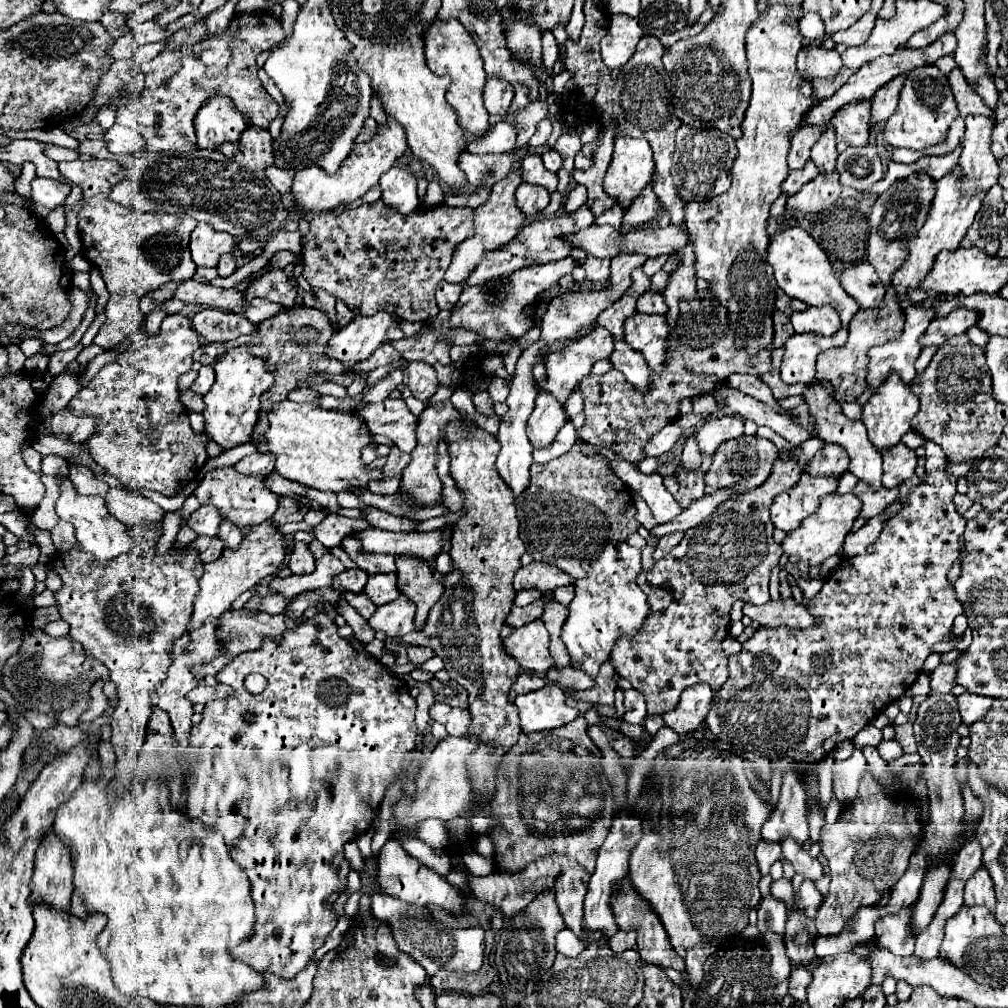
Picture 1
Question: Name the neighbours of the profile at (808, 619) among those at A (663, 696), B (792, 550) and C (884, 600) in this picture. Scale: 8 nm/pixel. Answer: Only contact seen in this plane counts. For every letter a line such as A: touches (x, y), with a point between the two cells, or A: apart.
A: touches (757, 604)
B: apart
C: touches (796, 628)

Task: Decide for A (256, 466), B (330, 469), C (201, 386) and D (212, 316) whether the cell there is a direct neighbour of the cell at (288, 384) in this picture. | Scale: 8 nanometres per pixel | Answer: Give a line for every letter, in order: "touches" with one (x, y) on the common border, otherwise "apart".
A: touches (244, 456)
B: touches (267, 422)
C: touches (204, 365)
D: touches (231, 340)

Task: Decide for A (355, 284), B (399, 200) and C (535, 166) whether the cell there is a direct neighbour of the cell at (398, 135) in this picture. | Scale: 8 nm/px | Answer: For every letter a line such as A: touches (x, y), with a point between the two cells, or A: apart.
A: touches (320, 213)
B: touches (384, 172)
C: apart

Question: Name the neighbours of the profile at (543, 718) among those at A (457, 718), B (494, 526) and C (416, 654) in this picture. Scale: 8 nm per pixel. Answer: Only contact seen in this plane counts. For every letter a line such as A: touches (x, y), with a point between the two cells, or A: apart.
A: apart
B: touches (517, 714)
C: apart

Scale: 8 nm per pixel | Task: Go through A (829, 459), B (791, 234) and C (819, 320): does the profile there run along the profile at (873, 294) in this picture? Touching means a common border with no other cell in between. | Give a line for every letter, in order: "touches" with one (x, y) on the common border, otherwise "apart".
A: apart
B: touches (847, 293)
C: apart

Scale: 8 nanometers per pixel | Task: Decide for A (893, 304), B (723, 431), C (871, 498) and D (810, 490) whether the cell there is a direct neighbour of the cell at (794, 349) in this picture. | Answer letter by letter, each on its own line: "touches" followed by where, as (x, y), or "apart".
A: touches (815, 362)
B: apart
C: apart
D: apart

